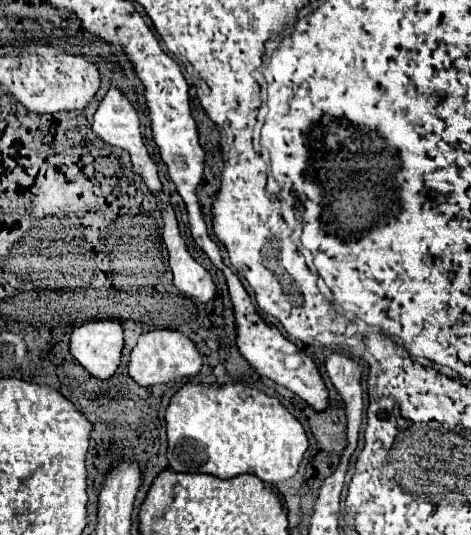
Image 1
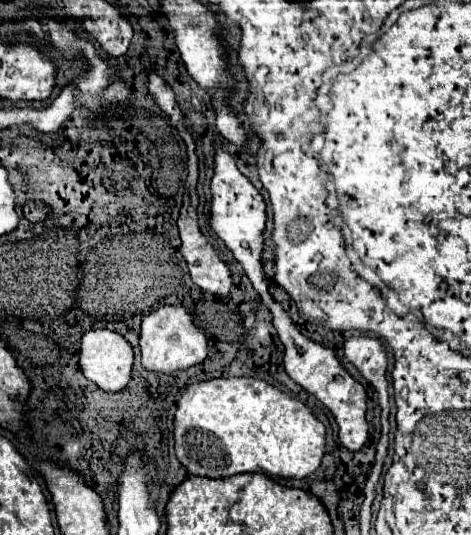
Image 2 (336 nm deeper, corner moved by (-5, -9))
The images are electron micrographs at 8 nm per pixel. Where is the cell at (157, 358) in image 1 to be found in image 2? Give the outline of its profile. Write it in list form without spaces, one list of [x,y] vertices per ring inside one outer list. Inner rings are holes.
[[[160,306],[142,320],[140,332],[140,350],[142,366],[150,372],[172,374],[176,370],[186,370],[194,364],[200,364],[206,358],[206,334],[194,324],[192,316],[182,306]]]

